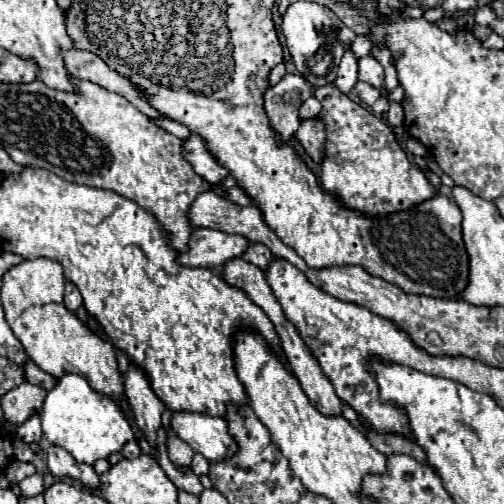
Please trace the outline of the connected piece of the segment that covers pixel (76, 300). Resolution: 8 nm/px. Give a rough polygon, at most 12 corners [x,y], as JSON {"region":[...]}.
{"region":[[71,281],[65,283],[65,305],[75,311],[81,303],[79,289]]}

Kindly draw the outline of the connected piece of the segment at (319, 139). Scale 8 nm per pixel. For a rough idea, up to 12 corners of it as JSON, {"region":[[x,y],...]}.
{"region":[[305,119],[297,139],[313,161],[323,159],[325,125]]}

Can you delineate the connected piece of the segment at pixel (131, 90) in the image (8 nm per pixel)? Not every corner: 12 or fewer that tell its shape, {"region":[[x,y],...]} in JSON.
{"region":[[61,53],[65,67],[79,79],[123,95],[147,117],[159,113],[141,99],[127,77],[113,71],[95,53]]}

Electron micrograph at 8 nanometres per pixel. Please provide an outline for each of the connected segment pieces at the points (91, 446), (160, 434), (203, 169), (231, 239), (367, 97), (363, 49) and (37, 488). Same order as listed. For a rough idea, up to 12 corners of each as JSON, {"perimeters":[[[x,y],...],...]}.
{"perimeters":[[[63,375],[41,411],[43,435],[77,461],[135,439],[119,403]],[[157,431],[157,463],[179,489],[199,497],[205,487],[191,467],[167,457],[167,431]],[[199,135],[183,141],[185,159],[211,185],[227,177]],[[193,229],[187,267],[217,269],[241,257],[247,239],[219,229]],[[355,83],[359,99],[365,105],[373,103],[381,97],[381,91],[373,85]],[[361,35],[351,45],[355,59],[369,55],[371,45]],[[31,475],[19,483],[25,497],[43,493],[41,475]]]}

